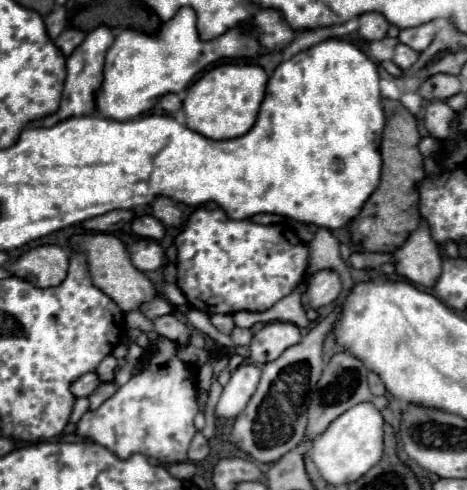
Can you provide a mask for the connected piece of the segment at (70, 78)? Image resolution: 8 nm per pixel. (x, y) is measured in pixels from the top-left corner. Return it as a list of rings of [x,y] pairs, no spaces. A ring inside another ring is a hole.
[[[100,25],[86,35],[82,45],[78,45],[74,49],[74,53],[70,55],[70,59],[66,63],[66,81],[64,81],[64,93],[62,93],[60,109],[56,113],[40,119],[40,121],[34,121],[32,125],[54,127],[56,123],[60,123],[64,119],[70,119],[70,117],[84,117],[84,115],[94,115],[96,113],[96,89],[100,89],[100,81],[102,81],[104,53],[112,45],[112,41],[114,41],[114,33],[106,25]]]

